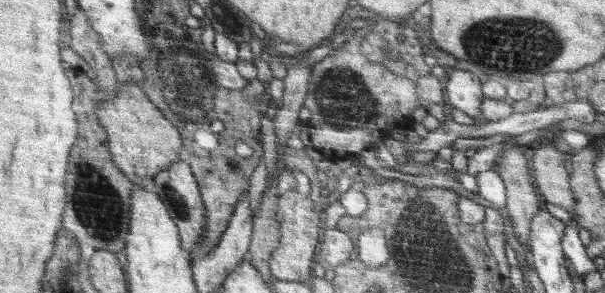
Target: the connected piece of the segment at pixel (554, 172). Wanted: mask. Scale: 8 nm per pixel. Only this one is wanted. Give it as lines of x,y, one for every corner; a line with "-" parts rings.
552,139
534,151
530,166
534,185
546,201
563,207
572,215
576,199
573,199
574,193
569,189
565,157
561,151
557,151

